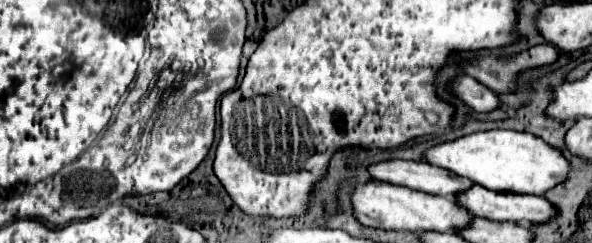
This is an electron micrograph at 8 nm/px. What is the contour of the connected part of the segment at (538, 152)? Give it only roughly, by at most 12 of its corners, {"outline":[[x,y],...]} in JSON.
{"outline":[[476,131],[424,161],[492,191],[542,195],[568,173],[532,133]]}

